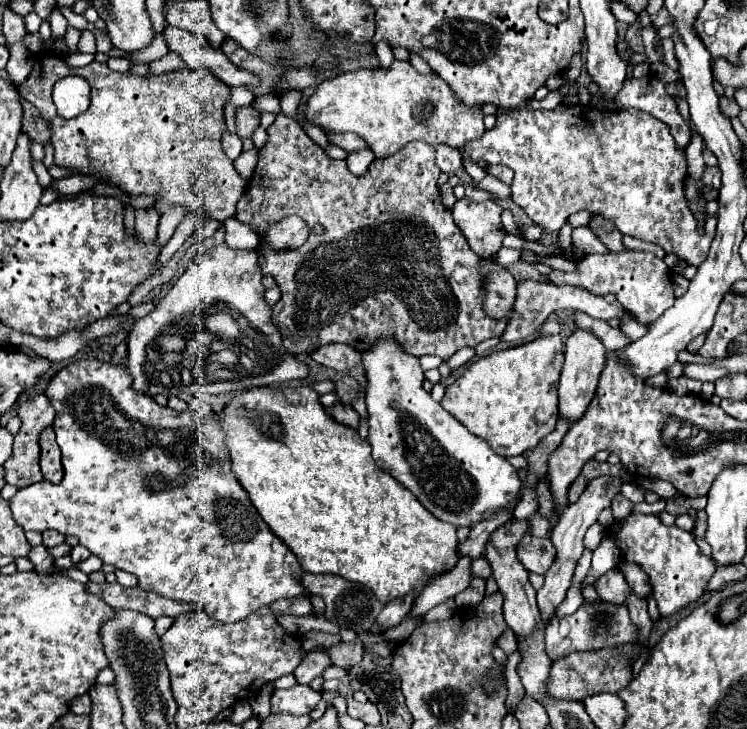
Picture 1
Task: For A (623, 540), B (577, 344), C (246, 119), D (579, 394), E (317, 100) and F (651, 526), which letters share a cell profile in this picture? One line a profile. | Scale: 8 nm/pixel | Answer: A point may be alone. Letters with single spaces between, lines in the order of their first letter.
A F
B D
C
E

